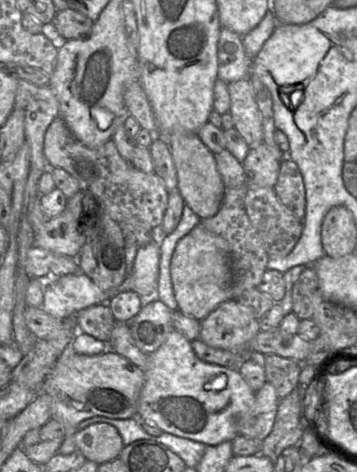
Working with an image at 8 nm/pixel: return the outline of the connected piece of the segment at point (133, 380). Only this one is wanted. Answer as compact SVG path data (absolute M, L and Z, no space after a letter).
M70 343L44 379L40 391L51 398L52 418L65 427L57 453L69 455L76 450L73 437L79 423L85 419L95 416L111 419L136 417L144 380L145 371L118 353L106 350L96 355L78 354L73 351Z

